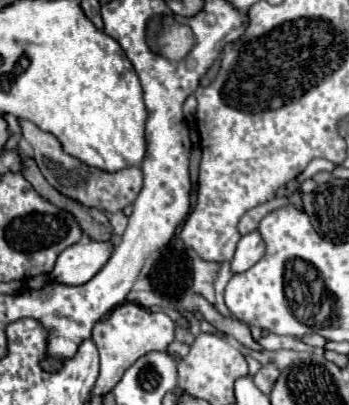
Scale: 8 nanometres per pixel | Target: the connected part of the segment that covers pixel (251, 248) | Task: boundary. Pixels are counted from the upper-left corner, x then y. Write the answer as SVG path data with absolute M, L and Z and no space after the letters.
M252 231L252 233L244 235L240 239L236 255L232 259L232 271L242 273L242 271L250 269L252 265L256 265L262 259L264 253L266 253L266 245L264 245L264 241L262 241L258 231Z

